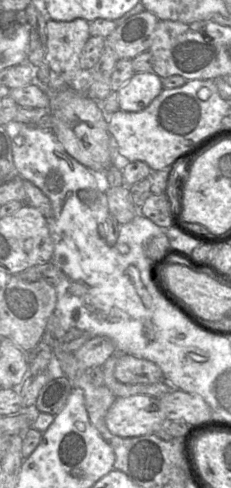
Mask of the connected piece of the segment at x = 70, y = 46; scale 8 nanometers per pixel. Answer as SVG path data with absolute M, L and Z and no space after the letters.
M77 18L69 22L46 22L45 62L57 75L77 75L80 68L80 55L89 39L89 22Z

